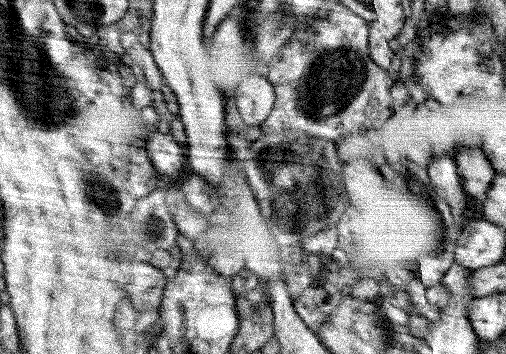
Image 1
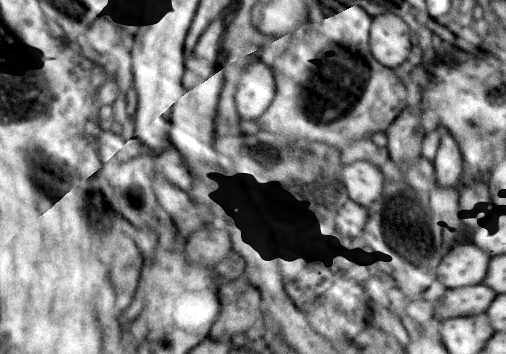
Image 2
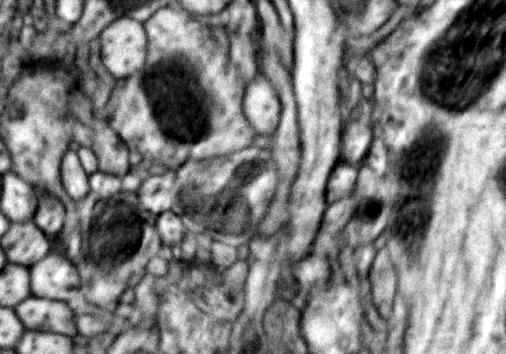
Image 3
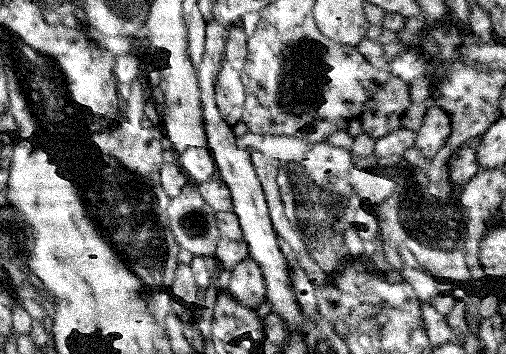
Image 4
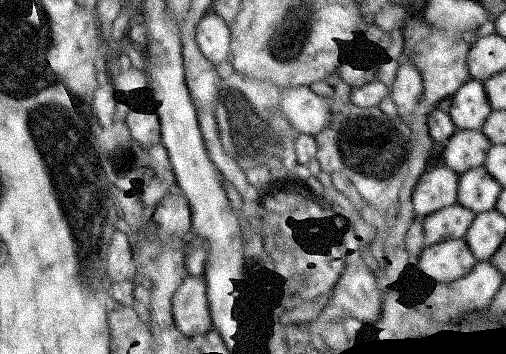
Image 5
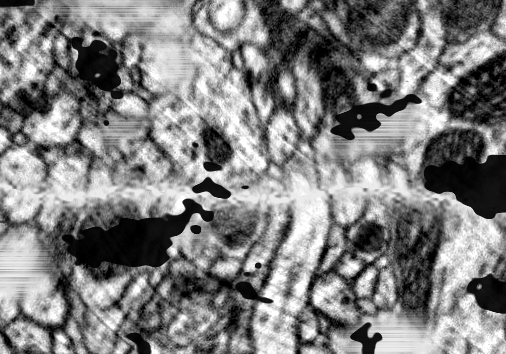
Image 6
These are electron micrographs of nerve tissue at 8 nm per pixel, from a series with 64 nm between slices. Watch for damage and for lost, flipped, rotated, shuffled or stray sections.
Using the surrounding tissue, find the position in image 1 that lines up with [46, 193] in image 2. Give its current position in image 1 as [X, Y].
[98, 206]

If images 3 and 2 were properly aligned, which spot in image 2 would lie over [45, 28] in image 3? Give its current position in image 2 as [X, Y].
[461, 22]

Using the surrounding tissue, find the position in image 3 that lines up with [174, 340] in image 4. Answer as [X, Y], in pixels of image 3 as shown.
[398, 331]

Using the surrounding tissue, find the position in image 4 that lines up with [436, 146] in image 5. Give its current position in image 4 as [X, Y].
[454, 191]

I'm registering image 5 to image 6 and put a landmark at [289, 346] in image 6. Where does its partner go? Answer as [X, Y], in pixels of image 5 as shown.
[212, 272]

